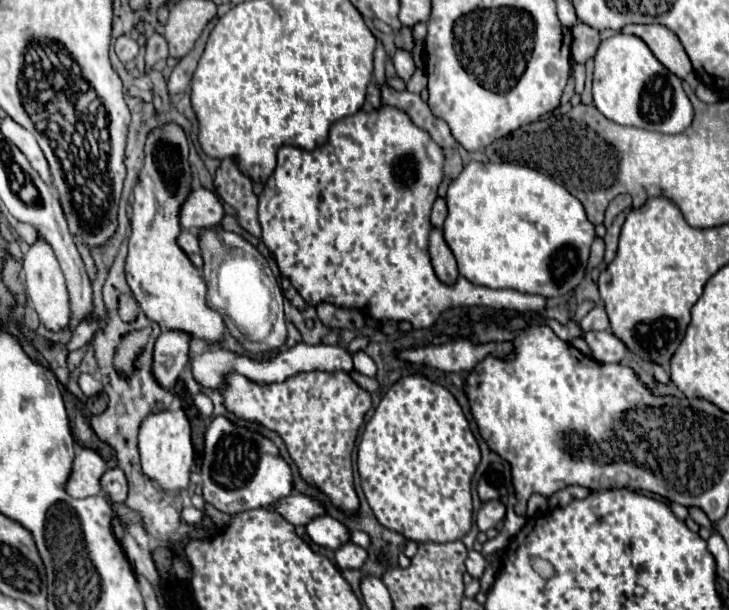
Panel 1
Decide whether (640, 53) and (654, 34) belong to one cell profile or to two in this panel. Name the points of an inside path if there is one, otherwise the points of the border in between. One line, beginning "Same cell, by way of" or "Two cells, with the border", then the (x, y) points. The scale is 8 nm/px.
Two cells, with the border (620, 31), (626, 34), (633, 34), (644, 40), (652, 54), (672, 74), (683, 80)

